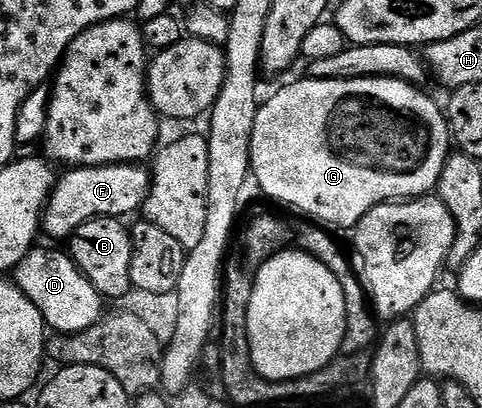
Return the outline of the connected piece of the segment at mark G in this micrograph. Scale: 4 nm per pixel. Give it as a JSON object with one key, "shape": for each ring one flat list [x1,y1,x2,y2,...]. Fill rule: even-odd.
{"shape":[[360,77,359,79,347,79,346,81,314,81,304,79,294,85,285,85,269,102,262,104,257,111,255,119,255,131,251,135,251,177,257,185,269,197,306,213,306,218,326,226,338,225,346,231,352,230,371,211,380,205,387,205,390,201,404,201,415,197,424,197,436,190,439,179,443,175,445,161,451,152,451,134,446,114,428,97,424,88,408,85,394,77]]}

